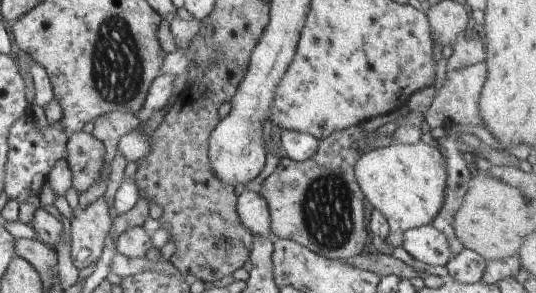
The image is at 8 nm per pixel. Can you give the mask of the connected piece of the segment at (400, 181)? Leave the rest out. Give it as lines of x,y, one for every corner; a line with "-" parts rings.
419,142
413,145
393,143
387,147
375,147
364,151
355,166
355,178
364,198
392,224
385,241
395,249
403,246
406,231
430,225
442,208
446,165
436,144
432,145

